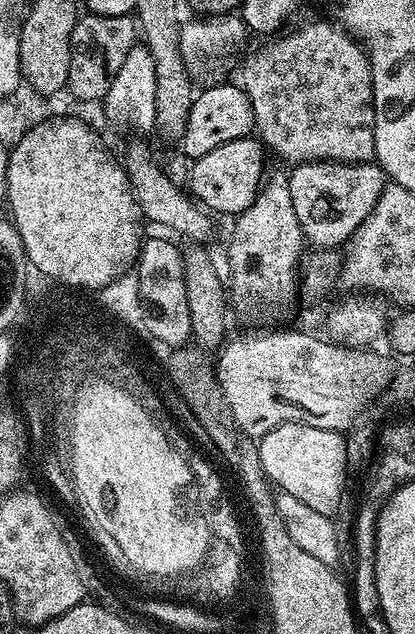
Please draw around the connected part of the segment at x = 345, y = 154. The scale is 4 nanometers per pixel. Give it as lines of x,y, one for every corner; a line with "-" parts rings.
309,23
306,27
259,48
254,55
246,57
239,83
251,101
253,125
260,142
272,154
274,151
275,154
282,155
289,165
374,162
373,78
369,57
364,46
340,26

